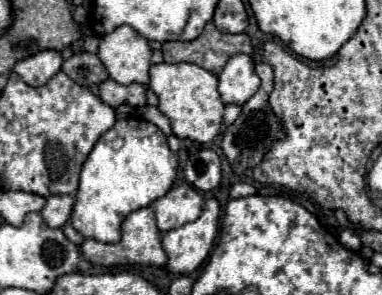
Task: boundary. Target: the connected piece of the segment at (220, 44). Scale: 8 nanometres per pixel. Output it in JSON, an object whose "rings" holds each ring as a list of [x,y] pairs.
{"rings":[[[206,23],[202,35],[194,41],[170,41],[162,45],[164,61],[166,63],[196,63],[204,69],[210,69],[214,75],[220,75],[224,69],[222,65],[236,53],[252,55],[250,37],[240,35],[226,35],[220,33],[214,23]]]}

